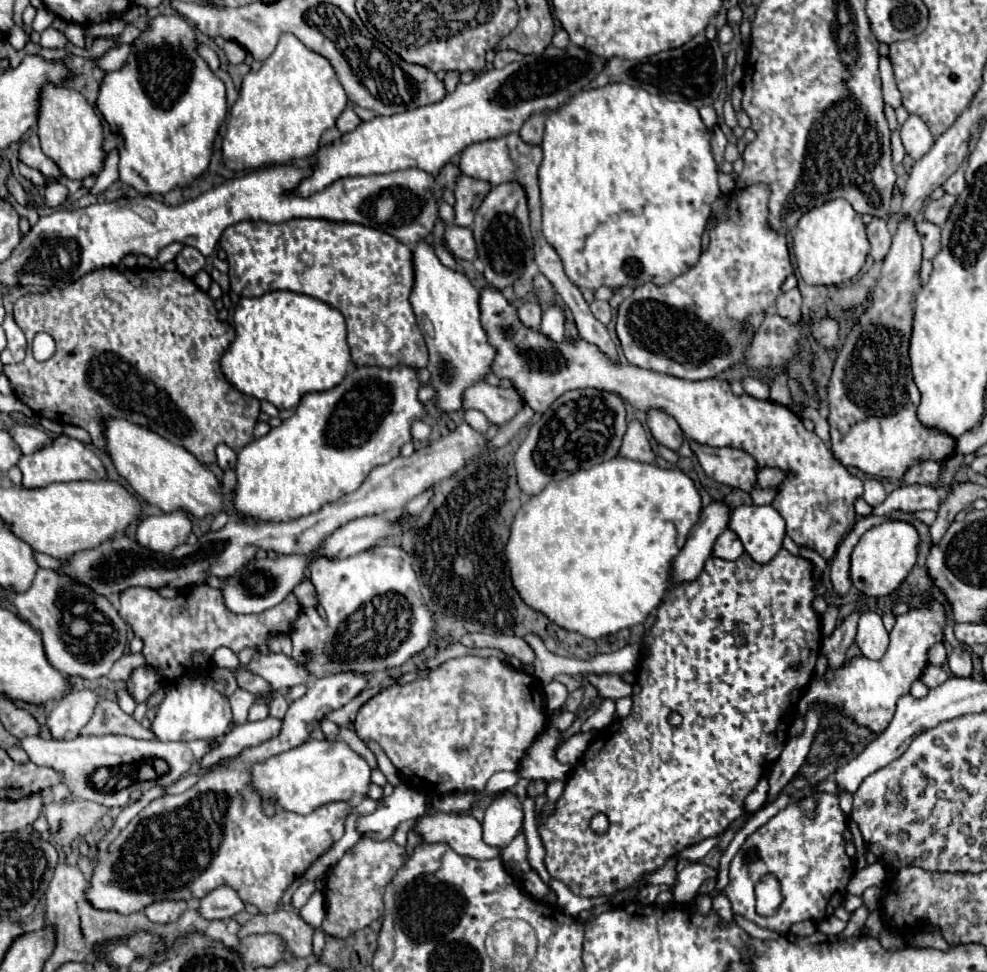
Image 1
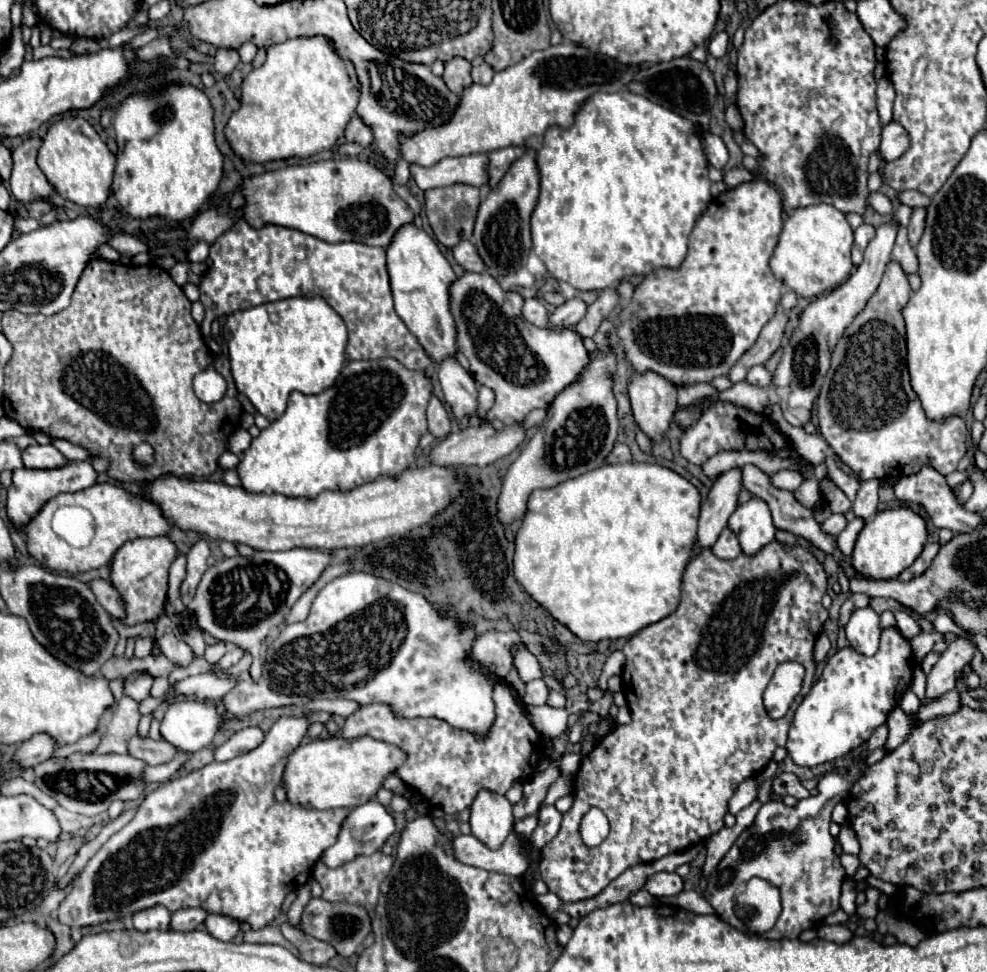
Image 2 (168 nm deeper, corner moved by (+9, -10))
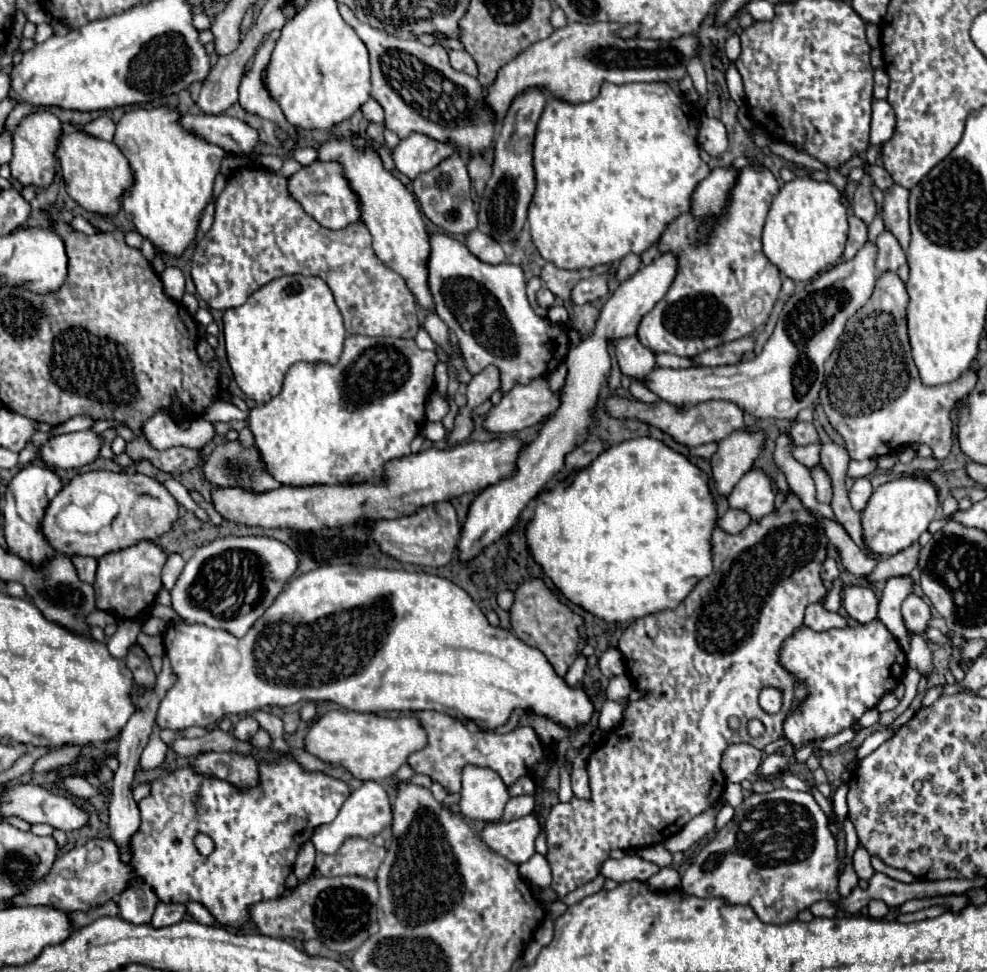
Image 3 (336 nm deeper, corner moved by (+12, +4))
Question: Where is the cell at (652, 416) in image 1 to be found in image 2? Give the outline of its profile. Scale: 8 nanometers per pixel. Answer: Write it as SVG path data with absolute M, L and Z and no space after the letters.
M655 372L631 374L629 396L637 426L647 438L661 442L677 410L677 388Z

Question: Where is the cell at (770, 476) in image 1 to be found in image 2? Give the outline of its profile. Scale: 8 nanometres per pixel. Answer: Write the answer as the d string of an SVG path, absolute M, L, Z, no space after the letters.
M779 470L779 472L771 474L769 480L771 480L771 484L775 488L789 490L789 492L795 492L803 482L803 478L801 478L801 474L797 470Z

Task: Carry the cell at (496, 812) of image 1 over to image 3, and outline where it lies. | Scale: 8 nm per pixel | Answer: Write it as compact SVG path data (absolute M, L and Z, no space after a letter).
M474 764L464 766L460 796L460 810L466 818L488 822L496 822L510 800L502 778L494 770Z

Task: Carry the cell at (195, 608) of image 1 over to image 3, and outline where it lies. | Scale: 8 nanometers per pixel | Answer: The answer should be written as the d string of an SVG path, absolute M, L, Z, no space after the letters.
M74 554L74 556L70 556L70 562L74 564L80 580L84 580L88 584L94 582L94 576L96 576L96 558Z

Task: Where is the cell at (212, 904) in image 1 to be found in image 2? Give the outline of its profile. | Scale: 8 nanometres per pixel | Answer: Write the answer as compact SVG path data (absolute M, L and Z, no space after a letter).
M185 908L179 912L173 912L171 916L171 930L187 932L187 928L197 928L207 918L207 910L203 908Z

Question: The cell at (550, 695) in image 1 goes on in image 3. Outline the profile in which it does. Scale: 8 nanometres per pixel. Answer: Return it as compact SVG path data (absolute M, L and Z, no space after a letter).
M580 654L580 656L574 660L574 664L568 668L568 674L564 676L564 680L566 680L568 684L578 684L578 682L584 678L586 666L588 666L588 660L586 660L586 656Z

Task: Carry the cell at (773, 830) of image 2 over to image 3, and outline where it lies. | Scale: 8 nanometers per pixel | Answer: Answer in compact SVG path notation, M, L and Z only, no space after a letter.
M776 788L768 794L750 794L734 810L734 818L716 832L714 840L708 842L690 868L682 876L682 890L696 898L722 896L728 904L748 904L756 910L762 922L784 924L796 920L800 910L810 908L814 902L832 900L838 902L838 856L836 838L828 830L828 818L816 800L808 792L794 792L788 788Z

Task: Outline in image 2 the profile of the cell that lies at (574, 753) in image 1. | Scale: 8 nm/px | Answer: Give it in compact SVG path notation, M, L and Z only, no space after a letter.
M551 760L551 764L541 770L541 772L535 772L525 784L523 784L523 798L513 806L513 814L515 814L515 820L519 818L525 818L529 814L535 814L549 790L549 786L561 776L561 760Z

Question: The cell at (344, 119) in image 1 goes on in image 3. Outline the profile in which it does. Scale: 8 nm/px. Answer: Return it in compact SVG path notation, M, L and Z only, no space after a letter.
M370 98L364 106L362 106L362 114L372 120L372 122L384 122L384 108L374 100Z

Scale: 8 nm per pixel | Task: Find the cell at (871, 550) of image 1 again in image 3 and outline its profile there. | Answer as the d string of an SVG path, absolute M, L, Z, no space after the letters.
M902 476L878 486L870 496L866 510L862 512L866 546L884 558L898 554L900 550L906 550L920 538L922 532L928 530L928 524L936 516L936 508L938 490L930 480L922 476Z

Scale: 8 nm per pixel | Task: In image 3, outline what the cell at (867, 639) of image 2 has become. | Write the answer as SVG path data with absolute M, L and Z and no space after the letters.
M860 584L860 586L846 586L844 588L844 600L842 600L846 612L858 620L860 624L868 624L876 620L878 614L878 598L872 586Z

